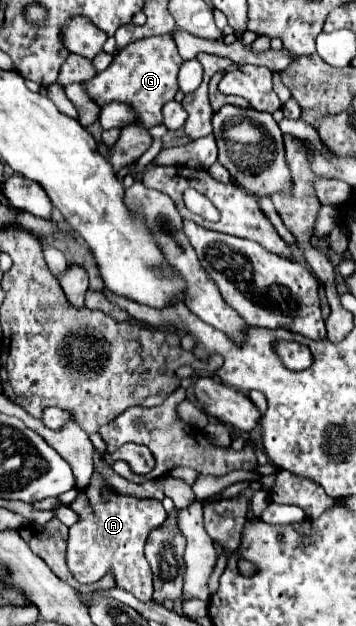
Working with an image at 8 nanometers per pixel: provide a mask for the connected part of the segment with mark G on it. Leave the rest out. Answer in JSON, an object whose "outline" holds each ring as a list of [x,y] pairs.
{"outline":[[[171,34],[149,36],[127,44],[117,52],[109,68],[97,72],[91,80],[83,82],[87,96],[91,96],[99,106],[109,102],[129,104],[137,114],[137,124],[143,128],[153,128],[161,124],[161,108],[173,100],[177,88],[177,72],[181,66],[181,56]]]}

